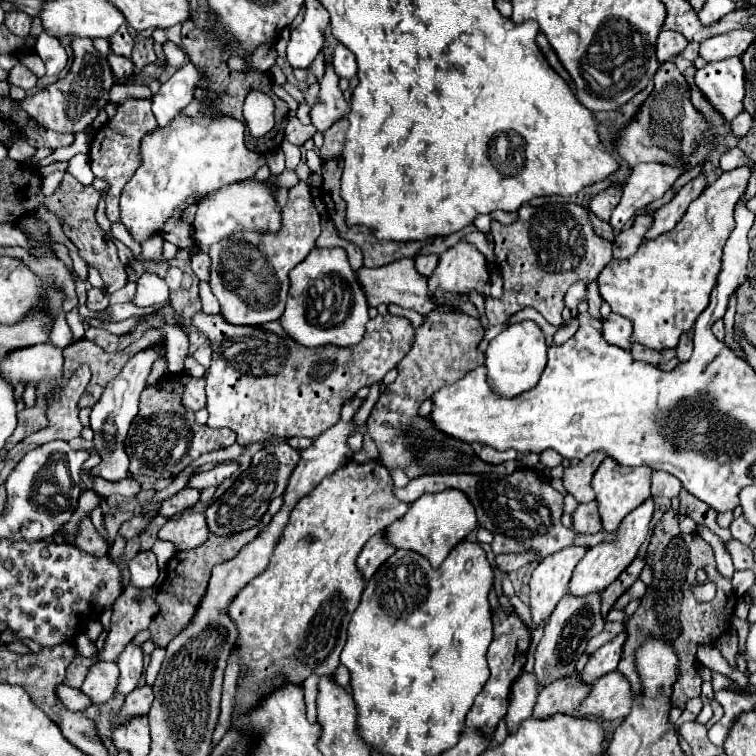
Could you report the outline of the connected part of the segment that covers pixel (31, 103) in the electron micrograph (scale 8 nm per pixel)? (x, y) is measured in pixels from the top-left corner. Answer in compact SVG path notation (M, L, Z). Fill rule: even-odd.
M73 36L71 48L73 48L73 66L69 74L63 80L21 100L21 106L43 128L75 134L75 132L81 132L85 126L89 126L95 120L99 108L103 108L109 102L107 92L113 86L115 78L113 78L111 66L107 64L107 58L97 52L97 48L93 46L93 40Z

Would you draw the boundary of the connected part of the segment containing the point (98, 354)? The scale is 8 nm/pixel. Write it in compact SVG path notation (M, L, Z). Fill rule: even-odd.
M149 330L149 332L145 332L143 338L139 338L139 340L133 342L133 344L129 344L123 352L113 352L113 354L109 354L109 352L105 352L103 348L99 348L97 344L93 344L93 342L89 342L89 340L77 340L77 342L73 342L73 344L69 344L67 348L63 348L63 356L65 356L65 376L73 374L81 364L87 364L87 366L91 368L91 372L93 372L91 382L89 382L89 386L87 386L87 390L85 390L85 396L79 400L79 408L93 406L95 400L99 400L99 396L103 394L103 388L107 386L107 380L119 376L119 372L123 370L123 364L125 364L131 356L135 356L139 350L149 348L151 344L157 344L157 342L163 342L163 340L165 340L163 330Z

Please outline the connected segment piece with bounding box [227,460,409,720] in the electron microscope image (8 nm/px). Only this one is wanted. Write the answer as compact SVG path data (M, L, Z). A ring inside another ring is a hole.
M351 460L331 476L323 478L321 484L295 506L289 524L285 526L285 532L275 546L267 570L255 576L237 594L227 610L239 630L239 638L235 644L239 646L241 656L241 676L237 678L233 720L241 718L263 696L279 688L279 684L303 682L311 672L319 676L335 672L335 668L339 666L339 654L345 648L347 626L355 608L359 606L365 588L363 574L355 566L355 560L375 532L405 516L407 510L409 504L401 502L393 494L391 472L379 460L371 460L367 464L357 464Z

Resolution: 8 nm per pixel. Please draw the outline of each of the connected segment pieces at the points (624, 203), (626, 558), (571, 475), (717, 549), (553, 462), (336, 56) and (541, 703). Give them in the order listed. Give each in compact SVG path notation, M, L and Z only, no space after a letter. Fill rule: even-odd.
M637 164L633 166L633 174L623 188L621 202L613 210L611 226L615 230L623 230L629 220L653 200L663 198L663 194L673 186L673 182L681 176L679 170L667 168L663 164Z
M649 498L641 506L637 506L629 516L623 518L623 522L617 528L615 540L601 542L597 546L589 548L587 554L583 556L583 560L577 564L577 568L573 572L573 578L569 582L569 592L575 594L575 596L585 596L585 594L591 594L591 592L603 592L635 560L641 544L649 536L653 512L655 512L655 500Z
M591 452L591 456L583 458L577 466L569 466L563 474L563 484L569 494L577 498L577 502L591 502L595 500L595 492L591 488L593 474L597 466L607 458L605 452Z
M699 526L697 530L699 530L697 534L713 546L713 552L715 552L715 560L717 560L717 568L719 568L719 572L721 572L725 578L733 578L735 568L733 568L733 562L731 562L729 552L727 552L725 546L723 546L723 540L721 540L719 536L715 536L713 532L709 532L707 528L703 528L703 526Z
M545 450L539 454L539 462L545 466L545 468L553 468L553 466L559 466L561 464L561 456L555 452L555 450Z
M337 44L335 52L333 52L333 68L335 68L335 74L339 78L355 78L357 76L357 62L355 62L355 56L351 50L347 50L343 44Z
M579 674L567 676L567 680L555 680L555 684L545 686L539 696L533 710L535 718L545 718L555 712L575 714L575 708L587 698L587 692L591 692L591 684L583 684Z

